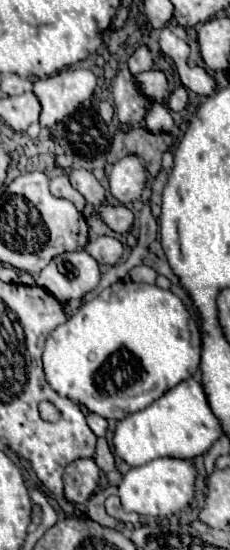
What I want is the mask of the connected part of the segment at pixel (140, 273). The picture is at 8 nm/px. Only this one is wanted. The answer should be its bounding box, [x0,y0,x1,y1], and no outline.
[129,266,155,284]

